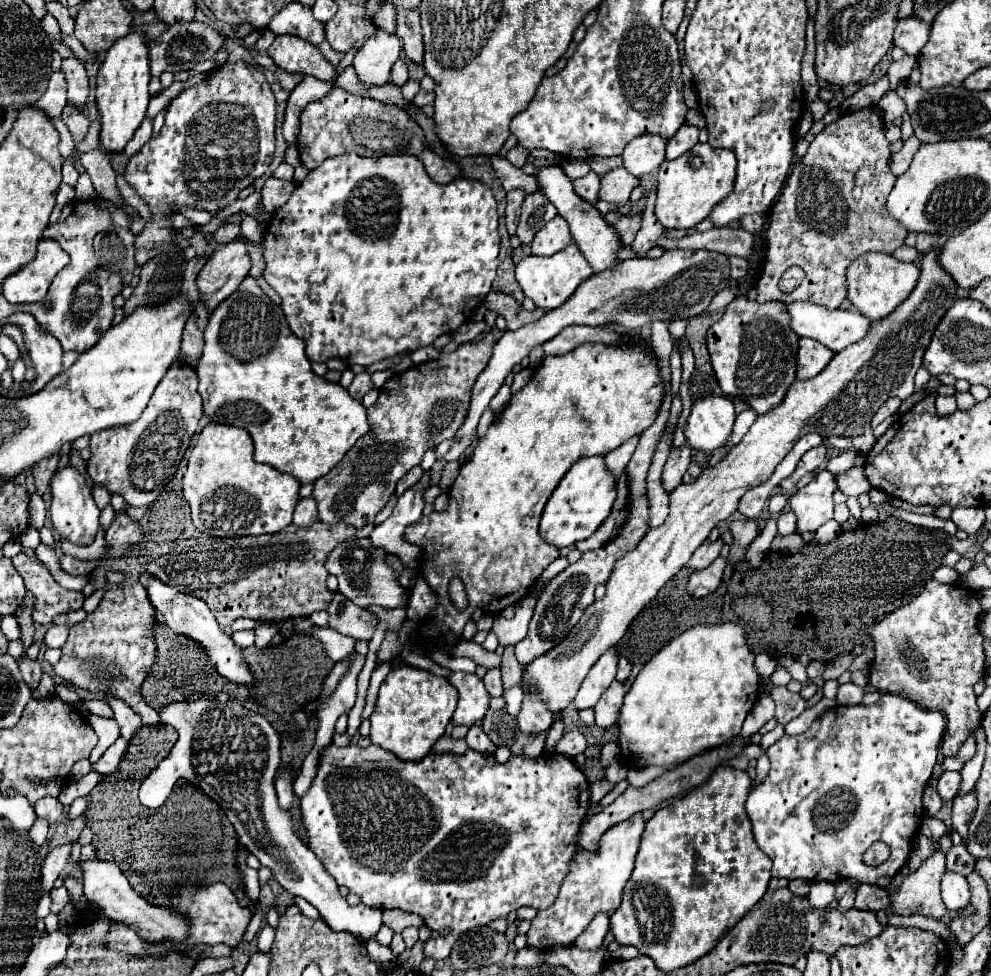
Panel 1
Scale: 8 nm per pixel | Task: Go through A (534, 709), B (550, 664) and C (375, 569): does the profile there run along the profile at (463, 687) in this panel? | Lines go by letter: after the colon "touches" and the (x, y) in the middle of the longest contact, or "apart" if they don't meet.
A: apart
B: apart
C: apart

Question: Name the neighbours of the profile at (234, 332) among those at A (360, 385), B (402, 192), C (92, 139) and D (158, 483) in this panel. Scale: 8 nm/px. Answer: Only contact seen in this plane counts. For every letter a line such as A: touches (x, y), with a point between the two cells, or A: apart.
A: touches (352, 396)
B: touches (294, 333)
C: apart
D: touches (198, 390)

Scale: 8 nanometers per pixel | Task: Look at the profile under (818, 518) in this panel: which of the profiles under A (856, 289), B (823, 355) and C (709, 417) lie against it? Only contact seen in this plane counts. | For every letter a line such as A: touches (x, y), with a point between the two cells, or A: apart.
A: apart
B: apart
C: apart

